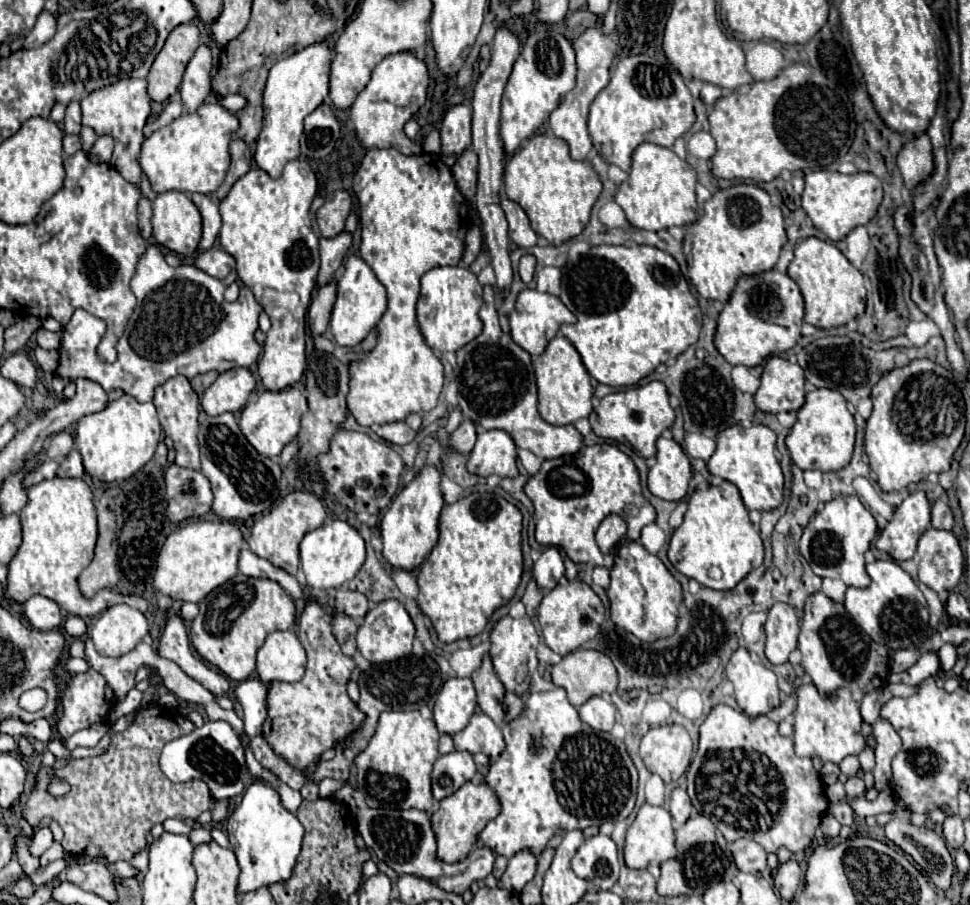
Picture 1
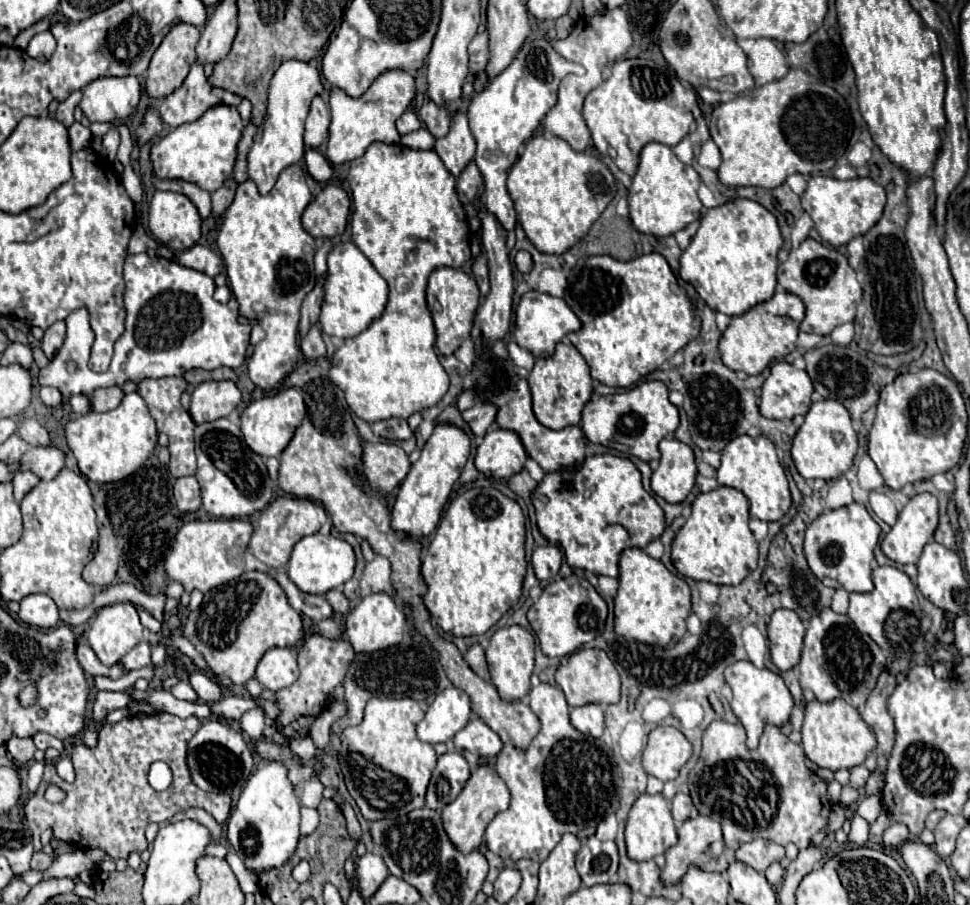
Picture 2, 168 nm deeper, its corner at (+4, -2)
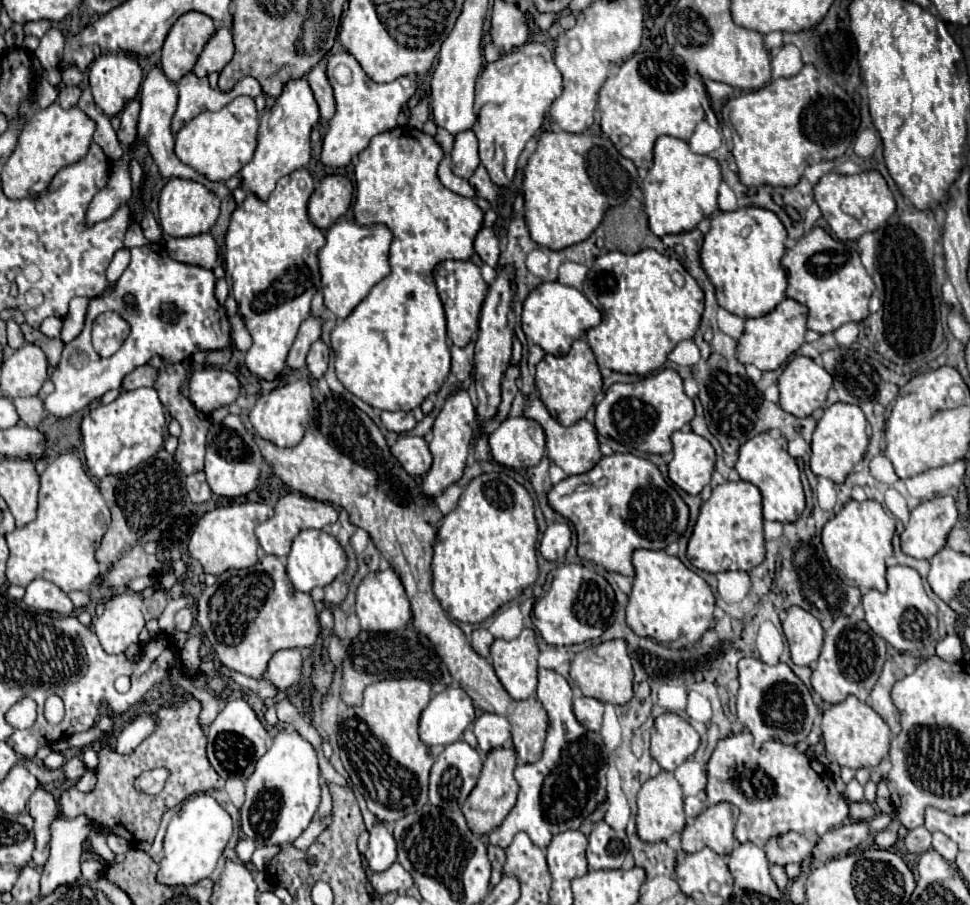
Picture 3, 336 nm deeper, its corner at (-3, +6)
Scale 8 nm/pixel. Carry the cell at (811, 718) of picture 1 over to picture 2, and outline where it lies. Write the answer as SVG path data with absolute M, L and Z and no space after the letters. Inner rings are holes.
M835 698L833 702L821 704L817 700L809 702L805 708L805 720L803 720L803 750L805 756L811 758L817 766L829 768L833 772L841 768L855 768L865 762L867 754L875 750L877 740L873 730L865 724L857 708L849 706L843 698Z

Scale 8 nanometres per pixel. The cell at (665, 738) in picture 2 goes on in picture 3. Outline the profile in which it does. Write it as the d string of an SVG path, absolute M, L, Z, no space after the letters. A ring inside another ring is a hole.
M662 714L652 726L652 758L662 770L674 772L700 746L698 732L678 714Z

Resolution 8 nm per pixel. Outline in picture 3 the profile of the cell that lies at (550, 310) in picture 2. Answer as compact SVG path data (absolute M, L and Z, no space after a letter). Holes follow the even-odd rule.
M550 282L550 284L540 284L530 292L530 296L524 300L524 310L522 310L522 330L528 340L534 344L542 346L544 352L562 356L570 350L570 344L584 336L584 332L600 322L600 312L586 300L582 292L576 288L564 286L560 282Z

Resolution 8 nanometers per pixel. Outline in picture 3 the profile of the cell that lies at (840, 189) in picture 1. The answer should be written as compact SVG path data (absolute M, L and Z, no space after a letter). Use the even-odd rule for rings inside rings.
M878 170L860 172L854 176L844 174L824 174L814 186L814 200L822 210L824 220L830 224L832 232L840 240L858 240L864 232L874 232L880 228L896 210L894 196Z

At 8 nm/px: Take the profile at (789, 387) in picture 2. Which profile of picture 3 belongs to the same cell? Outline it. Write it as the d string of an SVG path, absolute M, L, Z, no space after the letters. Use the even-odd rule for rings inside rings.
M796 356L788 362L778 378L778 406L794 416L810 416L826 404L826 392L832 386L832 376L812 358Z

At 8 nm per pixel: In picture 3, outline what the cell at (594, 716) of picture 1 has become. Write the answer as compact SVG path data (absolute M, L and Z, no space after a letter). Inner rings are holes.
M576 698L574 700L574 716L582 726L586 726L592 732L598 732L602 726L602 716L604 716L604 702L596 698Z

